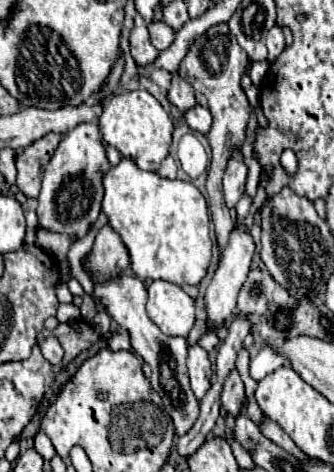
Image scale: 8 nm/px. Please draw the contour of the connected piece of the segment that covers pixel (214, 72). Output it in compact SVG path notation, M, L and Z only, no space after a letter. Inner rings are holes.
M228 24L212 26L210 30L206 30L206 34L202 34L202 38L198 38L198 42L194 42L194 46L190 46L190 54L186 54L186 58L182 58L182 62L178 66L178 74L182 74L182 78L186 78L192 84L194 94L196 94L196 102L200 106L208 108L212 114L212 120L214 120L210 132L206 134L210 148L212 148L212 162L208 168L206 192L210 196L208 206L210 206L220 254L226 248L228 238L234 230L234 222L228 214L228 208L226 208L224 196L222 196L222 176L224 176L224 170L228 166L230 154L234 154L234 146L238 146L238 150L240 150L244 140L246 140L248 116L252 112L248 98L240 86L240 78L246 74L248 66L250 66L250 58L240 48L236 38L230 34Z

